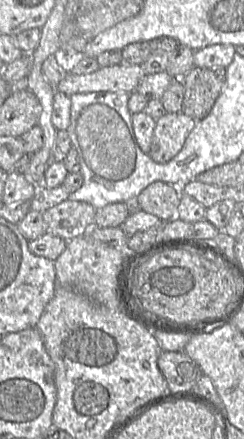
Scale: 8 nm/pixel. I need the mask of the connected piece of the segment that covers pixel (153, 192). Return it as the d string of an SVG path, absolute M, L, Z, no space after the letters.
M155 181L140 192L137 201L141 210L168 221L176 218L182 195L178 185Z

